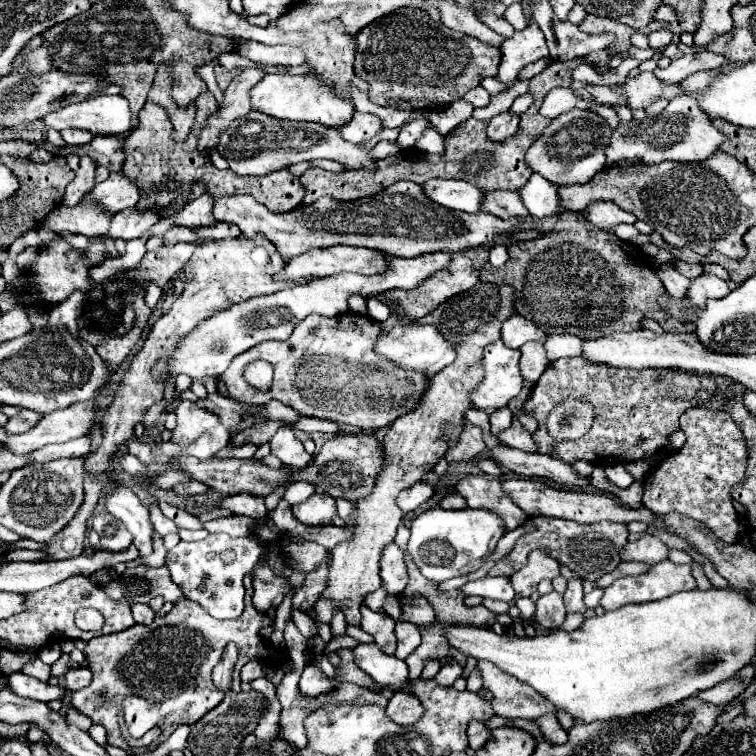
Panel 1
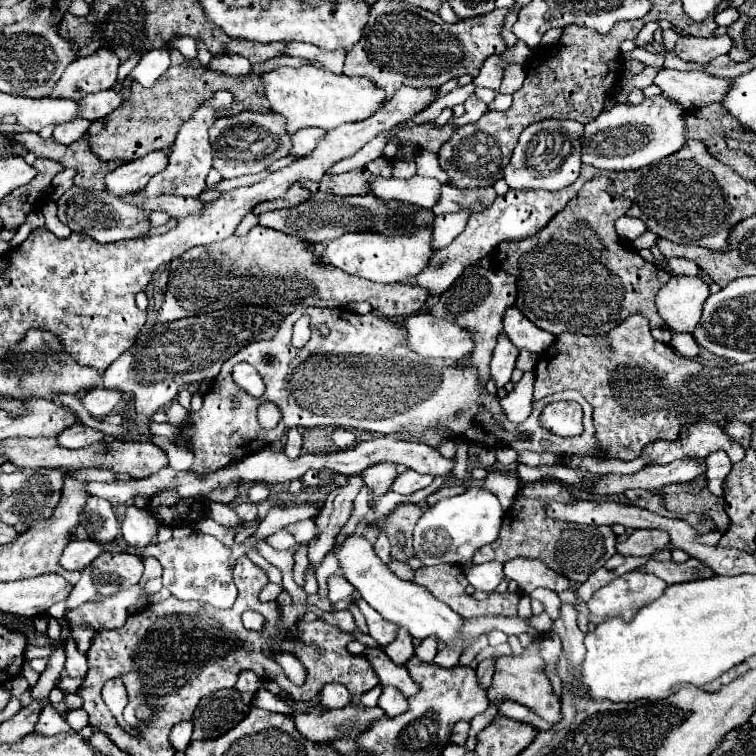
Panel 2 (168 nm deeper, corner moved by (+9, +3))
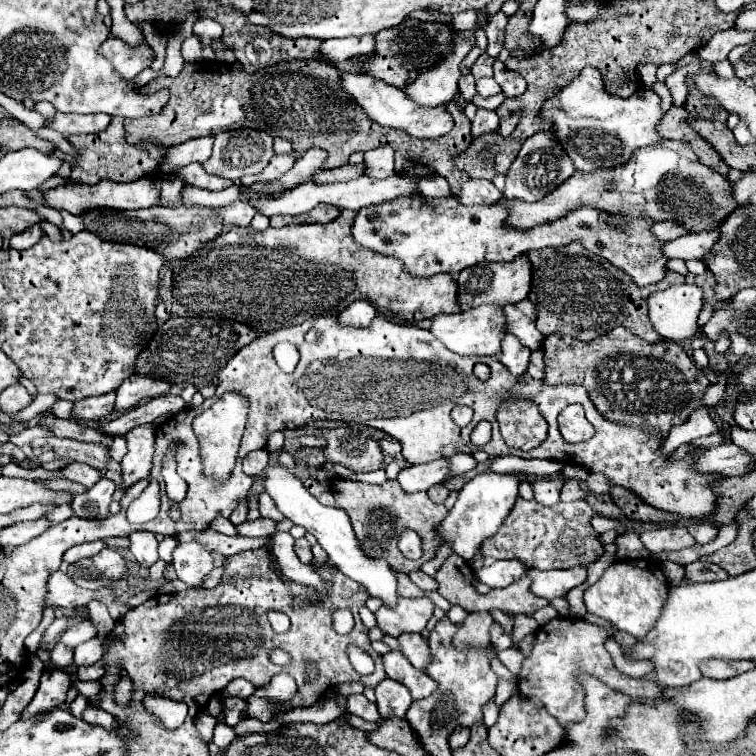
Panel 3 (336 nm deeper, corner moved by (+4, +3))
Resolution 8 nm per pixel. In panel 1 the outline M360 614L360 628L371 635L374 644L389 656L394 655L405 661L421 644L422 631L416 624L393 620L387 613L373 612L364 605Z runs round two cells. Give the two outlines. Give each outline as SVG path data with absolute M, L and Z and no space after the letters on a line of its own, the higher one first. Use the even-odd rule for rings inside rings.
M362 605L360 628L374 639L374 644L385 654L395 655L397 640L394 634L396 620L387 613L373 612L368 606Z
M396 621L394 634L397 640L394 656L405 661L407 656L412 654L417 646L421 644L421 628L416 627L416 624L411 624L409 622Z

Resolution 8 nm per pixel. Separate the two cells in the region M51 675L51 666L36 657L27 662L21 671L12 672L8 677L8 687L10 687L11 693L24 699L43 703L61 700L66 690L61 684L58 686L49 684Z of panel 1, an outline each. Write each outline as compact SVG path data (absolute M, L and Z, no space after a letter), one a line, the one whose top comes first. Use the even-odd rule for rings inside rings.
M36 657L34 660L27 662L23 668L21 668L22 674L26 676L32 676L40 682L48 683L49 678L51 678L51 666L42 662L42 660Z
M20 671L12 672L8 677L8 687L16 696L43 703L61 700L66 693L61 684L52 686L52 684L40 682L32 676L26 676Z

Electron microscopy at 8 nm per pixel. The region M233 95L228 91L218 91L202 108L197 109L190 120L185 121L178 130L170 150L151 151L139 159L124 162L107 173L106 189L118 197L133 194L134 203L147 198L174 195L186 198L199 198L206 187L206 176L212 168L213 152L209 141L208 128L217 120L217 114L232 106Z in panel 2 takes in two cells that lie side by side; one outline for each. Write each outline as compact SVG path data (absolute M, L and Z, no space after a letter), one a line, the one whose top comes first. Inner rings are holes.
M218 91L212 99L207 101L207 104L202 108L197 109L190 120L185 121L178 130L176 139L169 152L169 162L166 169L161 173L156 173L150 179L142 191L133 196L134 203L144 201L147 198L158 197L164 195L174 195L186 198L199 198L206 187L206 176L212 168L213 152L209 141L208 128L217 120L217 114L222 110L227 110L232 106L233 95L228 91Z
M167 150L151 151L139 159L124 162L115 167L112 172L107 173L105 191L121 198L126 195L135 195L146 187L156 173L161 173L166 169L168 162Z

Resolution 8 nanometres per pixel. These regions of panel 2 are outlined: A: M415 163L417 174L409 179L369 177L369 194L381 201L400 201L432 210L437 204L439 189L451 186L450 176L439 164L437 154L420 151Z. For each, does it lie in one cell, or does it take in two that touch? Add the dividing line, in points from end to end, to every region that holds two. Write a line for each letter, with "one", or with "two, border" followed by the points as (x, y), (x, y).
A: two, border (417, 174), (433, 177), (443, 185)

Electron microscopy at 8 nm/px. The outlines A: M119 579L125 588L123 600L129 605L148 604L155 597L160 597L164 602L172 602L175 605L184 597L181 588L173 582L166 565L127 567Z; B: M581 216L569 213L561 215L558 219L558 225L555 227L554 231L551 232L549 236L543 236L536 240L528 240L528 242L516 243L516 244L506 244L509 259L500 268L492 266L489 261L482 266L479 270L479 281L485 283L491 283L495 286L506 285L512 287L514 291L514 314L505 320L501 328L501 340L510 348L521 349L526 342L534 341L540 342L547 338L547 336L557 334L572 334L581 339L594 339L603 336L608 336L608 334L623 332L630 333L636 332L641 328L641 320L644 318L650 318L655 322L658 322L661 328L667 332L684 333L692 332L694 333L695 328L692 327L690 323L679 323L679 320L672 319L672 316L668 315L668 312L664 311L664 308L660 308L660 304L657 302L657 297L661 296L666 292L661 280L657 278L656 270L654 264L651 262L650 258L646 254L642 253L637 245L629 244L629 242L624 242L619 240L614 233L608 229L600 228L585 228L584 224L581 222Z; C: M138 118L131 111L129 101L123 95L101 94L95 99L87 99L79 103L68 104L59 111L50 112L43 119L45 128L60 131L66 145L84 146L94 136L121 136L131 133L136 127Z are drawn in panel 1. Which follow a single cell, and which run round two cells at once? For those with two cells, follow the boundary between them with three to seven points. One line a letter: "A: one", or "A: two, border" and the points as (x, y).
A: one
B: two, border (515, 312), (529, 318), (546, 336)
C: two, border (59, 130), (65, 127), (78, 127), (94, 135)

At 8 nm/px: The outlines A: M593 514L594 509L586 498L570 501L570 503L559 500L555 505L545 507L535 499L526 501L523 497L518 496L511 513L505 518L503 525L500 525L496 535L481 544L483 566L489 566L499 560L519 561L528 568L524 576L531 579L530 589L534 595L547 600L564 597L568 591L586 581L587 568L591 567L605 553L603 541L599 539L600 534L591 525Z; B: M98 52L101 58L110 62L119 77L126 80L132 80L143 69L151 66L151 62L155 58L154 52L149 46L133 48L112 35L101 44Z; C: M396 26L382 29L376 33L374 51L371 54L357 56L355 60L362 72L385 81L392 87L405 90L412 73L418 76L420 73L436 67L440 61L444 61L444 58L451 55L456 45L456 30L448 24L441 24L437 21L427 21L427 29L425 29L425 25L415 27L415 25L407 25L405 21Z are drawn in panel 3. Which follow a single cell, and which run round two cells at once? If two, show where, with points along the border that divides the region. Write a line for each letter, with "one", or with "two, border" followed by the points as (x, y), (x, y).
A: two, border (528, 568), (533, 567), (546, 570), (551, 568), (570, 568), (577, 565), (586, 568)
B: one
C: one

